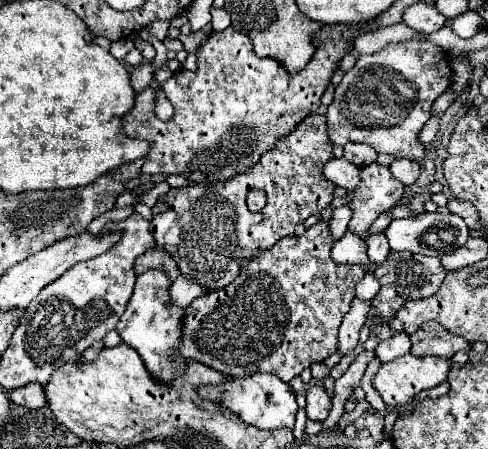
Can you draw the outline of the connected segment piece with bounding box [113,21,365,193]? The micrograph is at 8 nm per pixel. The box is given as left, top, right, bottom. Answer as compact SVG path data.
M359 21L359 23L353 23L353 25L333 25L333 27L323 27L323 29L319 29L313 37L311 37L311 41L313 41L313 45L315 45L315 55L311 57L311 61L299 71L299 73L287 73L283 67L281 67L281 63L277 61L277 59L271 59L271 57L257 57L255 53L253 53L253 47L251 47L251 41L249 41L249 37L245 35L245 33L239 33L239 31L235 31L233 27L227 27L225 31L213 31L211 35L209 35L209 39L197 49L197 71L187 71L187 69L179 69L179 71L175 71L165 83L163 83L163 91L165 91L165 95L167 95L167 99L171 101L171 105L173 105L173 117L171 117L171 121L167 121L167 123L163 123L161 119L157 119L157 115L155 115L155 93L153 93L153 89L149 87L149 89L145 89L145 91L141 91L141 93L137 93L137 97L135 97L135 105L133 105L133 109L129 111L129 113L125 113L125 117L123 117L123 129L125 129L126 135L131 135L131 138L134 139L143 139L143 141L147 141L149 143L149 153L145 155L145 157L138 159L132 163L124 164L113 171L115 173L119 173L121 177L125 177L125 183L123 183L123 189L121 189L121 193L124 192L125 184L133 179L139 177L141 174L153 175L153 174L161 174L161 175L183 175L183 177L187 177L189 181L193 181L193 183L213 183L213 181L227 181L227 179L231 179L231 177L235 177L235 175L241 175L241 173L247 173L253 165L257 165L257 161L261 159L261 155L265 155L269 149L275 149L275 145L283 139L283 137L287 137L293 129L295 129L295 125L297 123L301 123L305 117L309 117L319 105L321 105L321 95L325 93L325 89L329 87L329 83L331 83L331 75L335 73L335 69L337 69L337 65L339 65L339 61L353 49L353 39L355 37L359 37L361 33L365 33L365 23L363 21Z

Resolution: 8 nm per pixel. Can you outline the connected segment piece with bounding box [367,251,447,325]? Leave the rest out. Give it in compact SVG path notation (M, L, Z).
M389 253L389 259L383 267L377 267L375 271L377 281L381 285L379 293L371 301L371 311L369 311L369 321L375 321L379 317L379 325L389 323L395 319L395 313L401 309L401 305L409 299L421 299L421 297L431 297L437 293L441 281L445 279L447 271L441 267L441 261L437 257L425 257L425 255L415 255L415 253Z

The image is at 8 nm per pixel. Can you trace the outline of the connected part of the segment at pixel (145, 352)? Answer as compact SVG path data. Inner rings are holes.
M151 269L137 275L135 291L129 299L125 313L117 323L117 333L121 335L123 343L127 343L139 353L139 357L145 361L145 367L149 367L153 379L161 383L173 383L173 379L183 375L187 369L187 361L179 353L183 341L185 309L171 301L169 297L171 283L173 281L167 277L167 273L159 269Z

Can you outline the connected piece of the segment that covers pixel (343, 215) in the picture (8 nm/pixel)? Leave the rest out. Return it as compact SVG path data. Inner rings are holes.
M341 205L333 211L333 215L329 219L329 231L331 231L331 237L335 237L335 241L339 241L345 235L349 219L351 219L351 211L347 205Z

